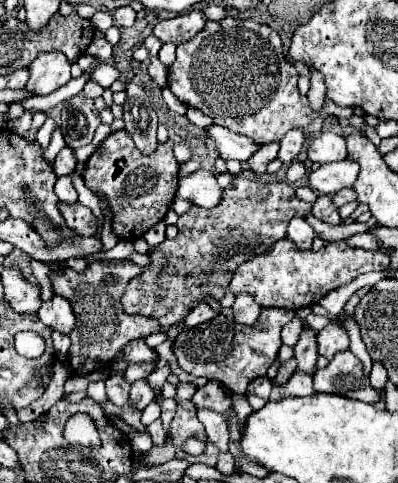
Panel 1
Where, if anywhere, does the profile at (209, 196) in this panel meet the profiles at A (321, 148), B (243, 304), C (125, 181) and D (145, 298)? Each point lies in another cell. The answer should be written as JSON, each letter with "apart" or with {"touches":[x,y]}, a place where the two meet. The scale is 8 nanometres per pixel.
{"A":"apart","B":"apart","C":{"touches":[177,186]},"D":{"touches":[210,207]}}

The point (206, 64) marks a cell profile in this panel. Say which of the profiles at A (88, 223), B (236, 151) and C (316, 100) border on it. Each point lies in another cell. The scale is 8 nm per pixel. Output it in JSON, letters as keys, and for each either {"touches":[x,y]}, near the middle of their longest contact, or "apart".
{"A":"apart","B":{"touches":[238,133]},"C":{"touches":[311,104]}}

